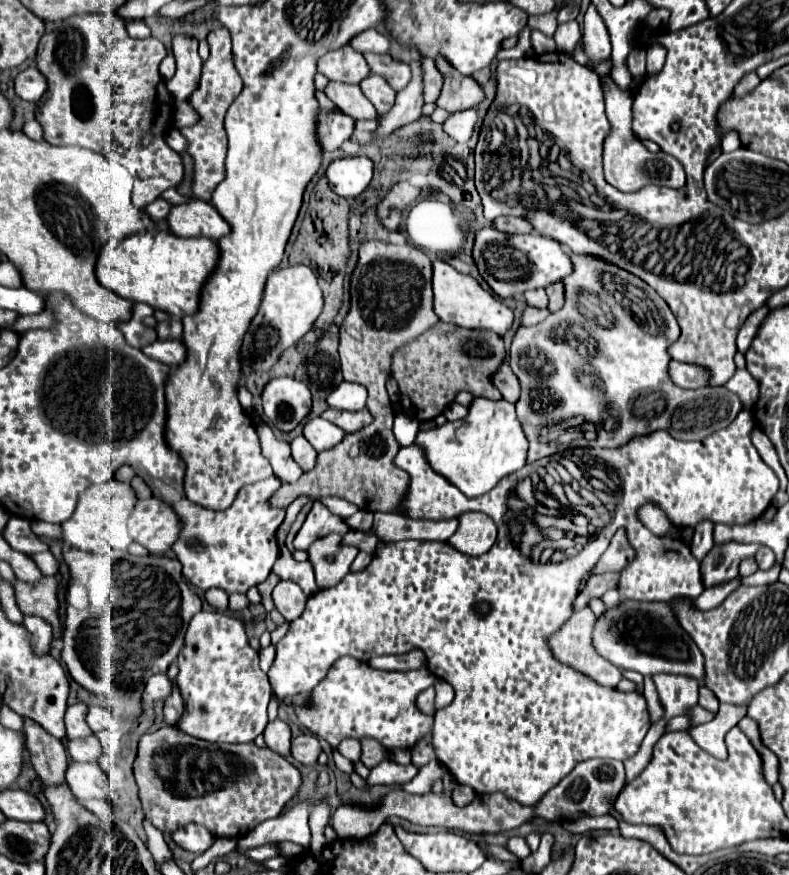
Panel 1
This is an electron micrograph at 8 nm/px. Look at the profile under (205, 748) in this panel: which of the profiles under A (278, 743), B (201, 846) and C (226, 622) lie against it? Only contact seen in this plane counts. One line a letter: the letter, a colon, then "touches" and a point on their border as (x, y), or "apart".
A: touches (275, 752)
B: touches (196, 823)
C: touches (210, 741)

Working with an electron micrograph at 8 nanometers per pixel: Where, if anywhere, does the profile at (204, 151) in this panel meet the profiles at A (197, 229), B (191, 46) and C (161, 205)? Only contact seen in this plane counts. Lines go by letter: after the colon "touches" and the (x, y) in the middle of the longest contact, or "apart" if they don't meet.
A: touches (202, 200)
B: touches (197, 82)
C: apart

